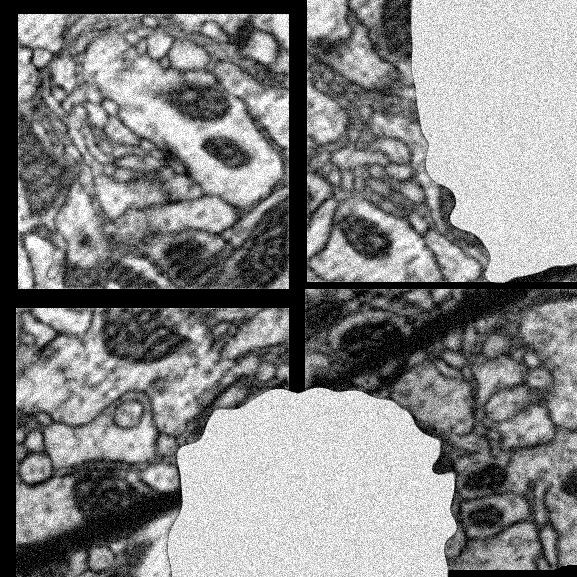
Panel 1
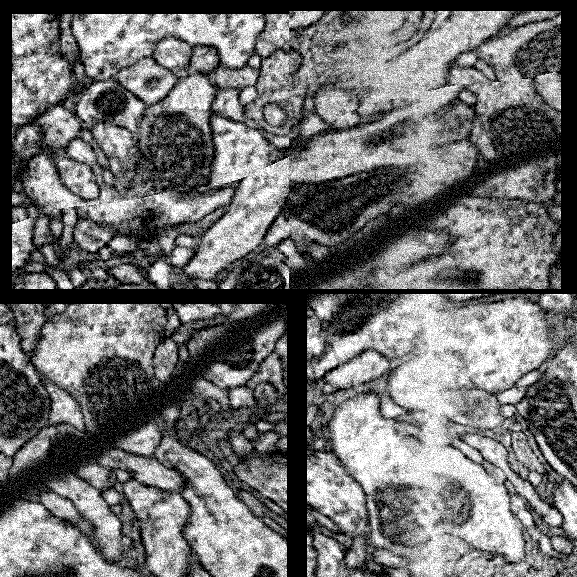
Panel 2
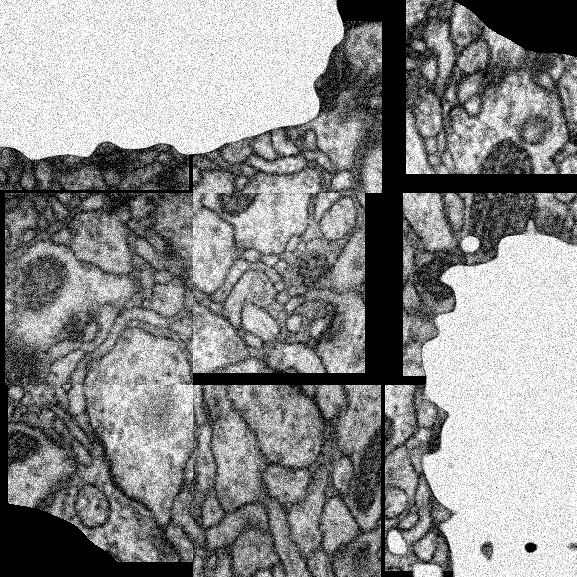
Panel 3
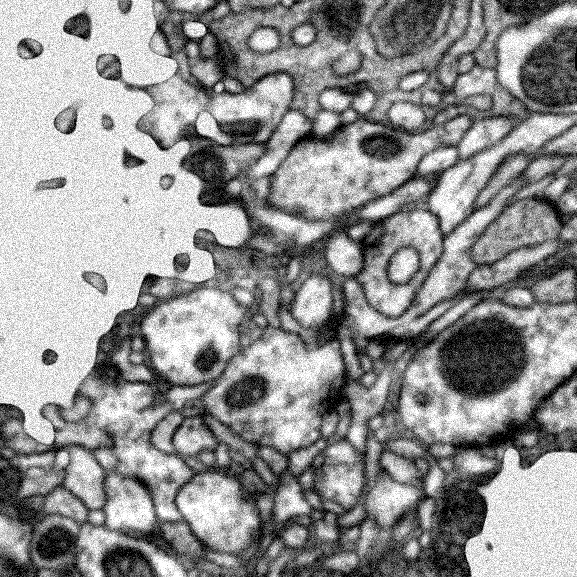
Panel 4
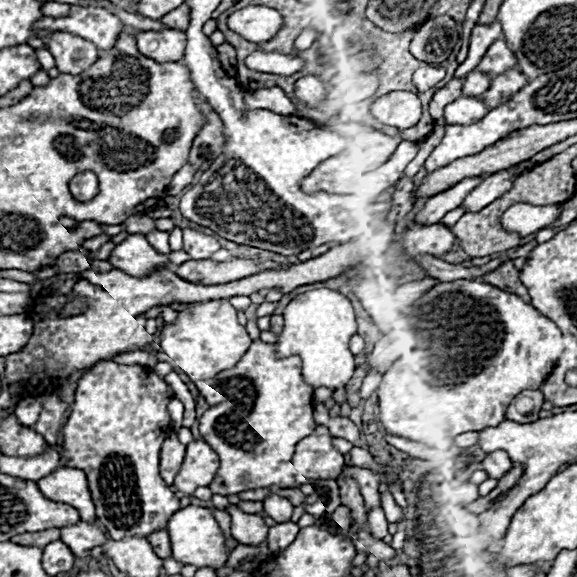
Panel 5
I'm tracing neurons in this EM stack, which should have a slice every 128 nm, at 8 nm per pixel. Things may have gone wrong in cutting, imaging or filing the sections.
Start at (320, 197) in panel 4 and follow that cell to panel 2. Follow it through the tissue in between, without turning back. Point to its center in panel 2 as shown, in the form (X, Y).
(321, 215)

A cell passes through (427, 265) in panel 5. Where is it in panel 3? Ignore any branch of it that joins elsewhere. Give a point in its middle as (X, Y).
(192, 468)

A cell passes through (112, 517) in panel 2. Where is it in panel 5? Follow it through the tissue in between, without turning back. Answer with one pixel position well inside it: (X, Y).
(68, 486)

